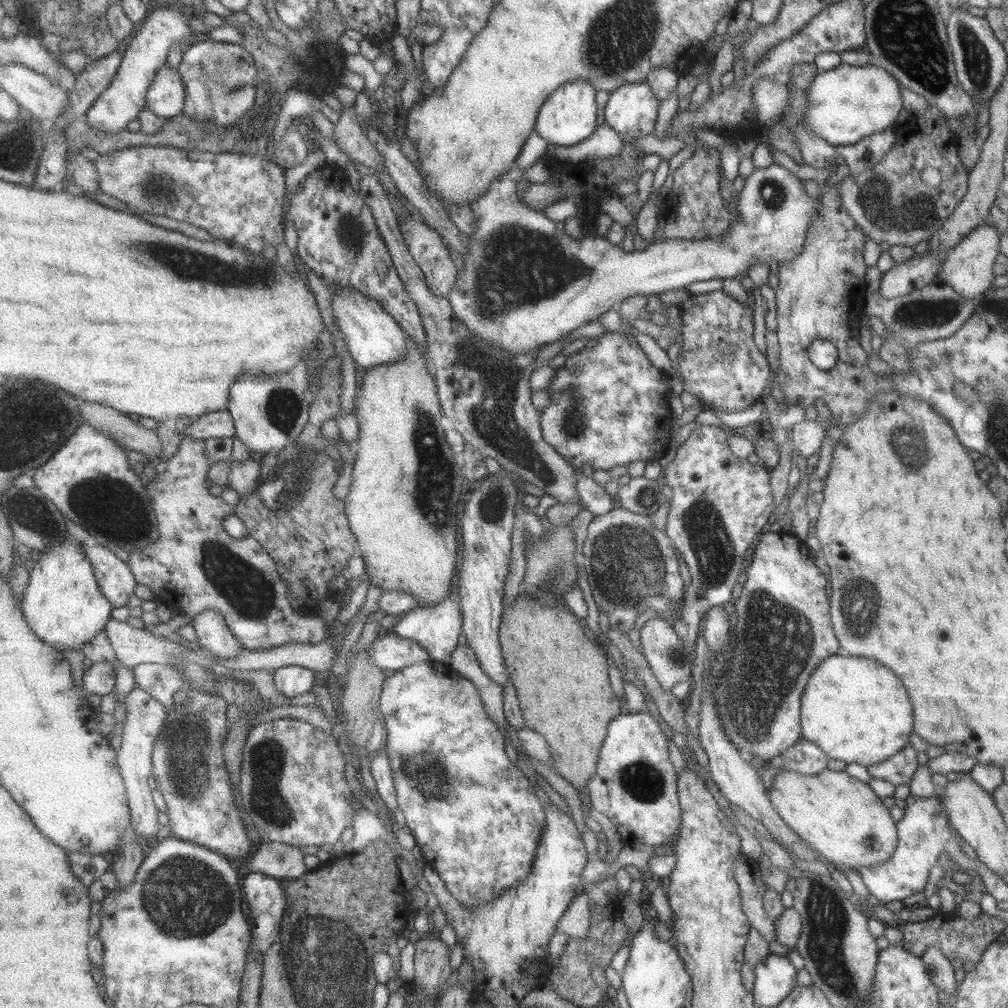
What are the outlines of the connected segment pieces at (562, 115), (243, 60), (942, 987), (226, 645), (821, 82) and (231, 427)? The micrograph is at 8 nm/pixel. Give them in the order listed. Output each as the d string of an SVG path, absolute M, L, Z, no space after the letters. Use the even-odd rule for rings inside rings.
M582 80L560 86L541 107L536 122L536 132L548 144L559 146L573 146L587 139L597 126L595 90L591 84Z
M202 38L184 54L179 71L185 83L184 114L199 120L215 120L217 124L235 124L253 108L257 92L257 67L253 55L240 43L223 43Z
M927 946L920 957L936 992L942 992L948 998L955 995L958 987L953 979L954 968L943 953L937 947Z
M207 610L191 621L200 644L219 658L237 658L244 644L229 628L226 618L216 610Z
M846 63L817 73L807 91L804 121L815 136L836 145L855 144L867 135L885 130L902 116L900 84L884 68Z
M226 408L217 412L209 412L197 418L184 432L184 436L187 435L201 440L231 438L236 436L236 424L233 415Z

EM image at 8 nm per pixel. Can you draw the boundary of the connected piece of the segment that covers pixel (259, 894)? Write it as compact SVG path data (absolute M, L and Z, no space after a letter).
M264 872L249 873L243 881L245 898L249 904L252 916L252 948L265 954L280 940L282 931L281 921L284 918L285 907L288 900L285 898L284 886L281 879L275 878Z

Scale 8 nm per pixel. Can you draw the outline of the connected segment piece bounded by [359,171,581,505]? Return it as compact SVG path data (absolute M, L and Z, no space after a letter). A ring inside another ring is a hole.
M377 171L361 178L359 187L359 193L365 197L366 203L372 208L372 213L377 218L377 225L385 238L387 247L389 247L399 276L401 280L404 280L405 288L420 308L420 313L424 318L429 342L428 358L435 372L438 395L444 413L450 418L454 428L464 436L467 445L480 450L483 456L494 458L502 468L512 471L516 477L542 488L547 495L553 496L558 503L571 505L581 503L576 468L548 442L545 442L542 424L540 423L542 411L537 410L533 406L533 400L531 400L531 392L533 392L531 390L531 374L533 374L533 360L535 360L538 351L532 350L531 353L523 356L513 355L500 346L495 346L490 342L485 342L482 338L475 337L474 334L470 334L465 323L453 310L449 298L435 296L429 291L424 270L415 261L408 244L405 243L398 214L390 199L391 194L387 194L383 184L379 182Z

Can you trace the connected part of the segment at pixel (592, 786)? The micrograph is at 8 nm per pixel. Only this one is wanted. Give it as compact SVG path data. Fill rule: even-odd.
M645 711L636 714L625 712L608 723L607 735L601 744L597 759L597 770L595 776L587 783L584 798L586 803L605 815L615 826L624 846L643 845L651 848L667 846L673 832L680 826L681 809L676 792L677 776L667 757L667 747L668 743L659 723Z

